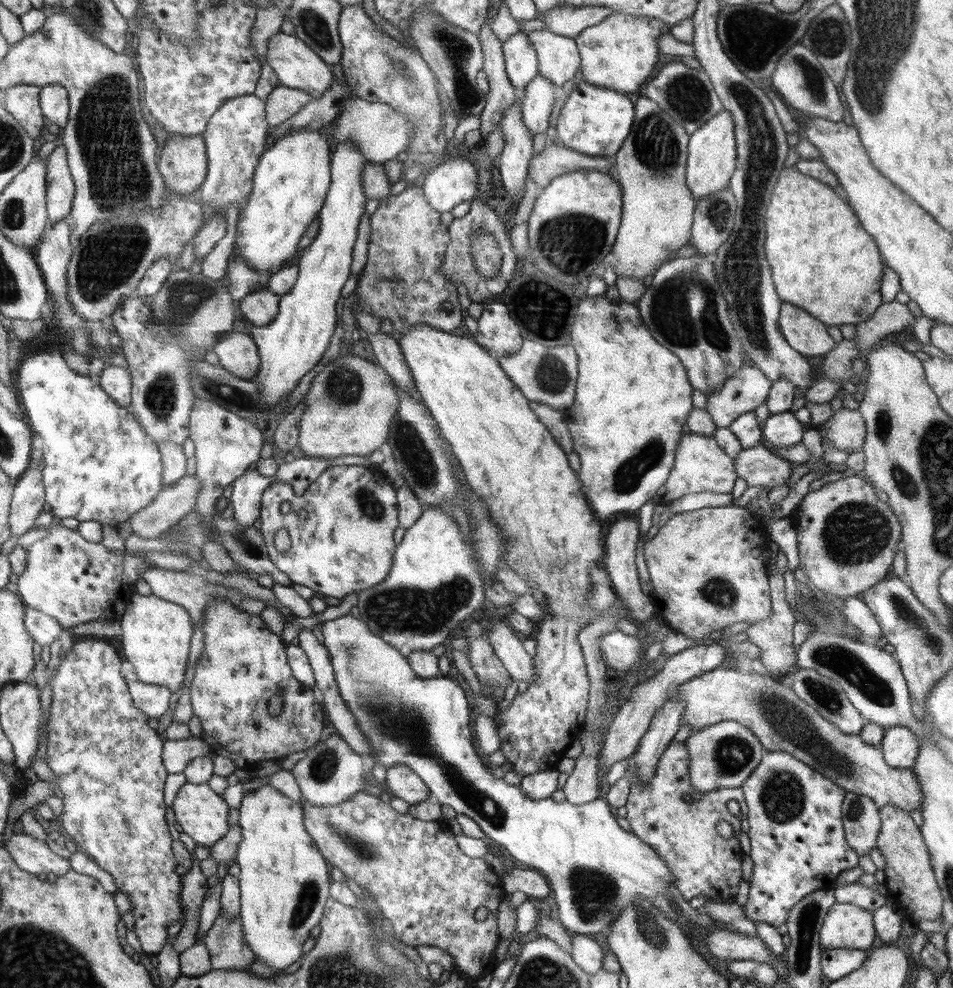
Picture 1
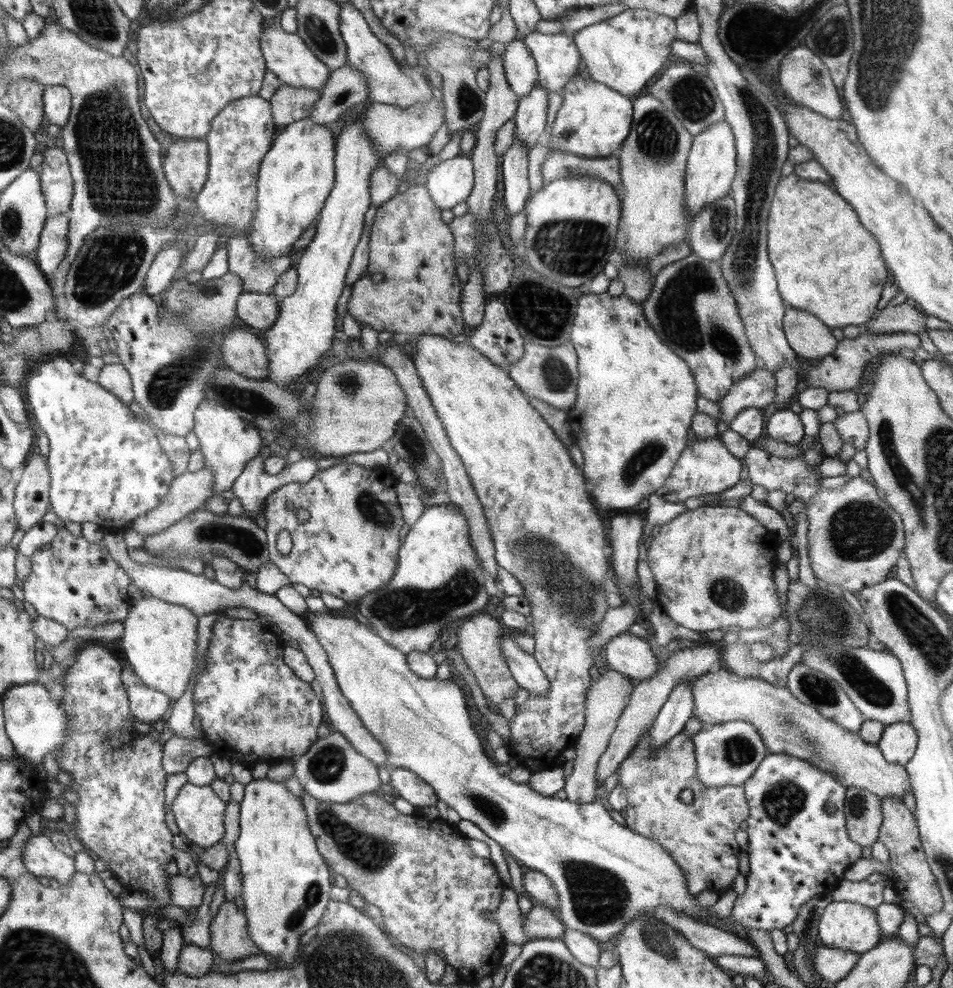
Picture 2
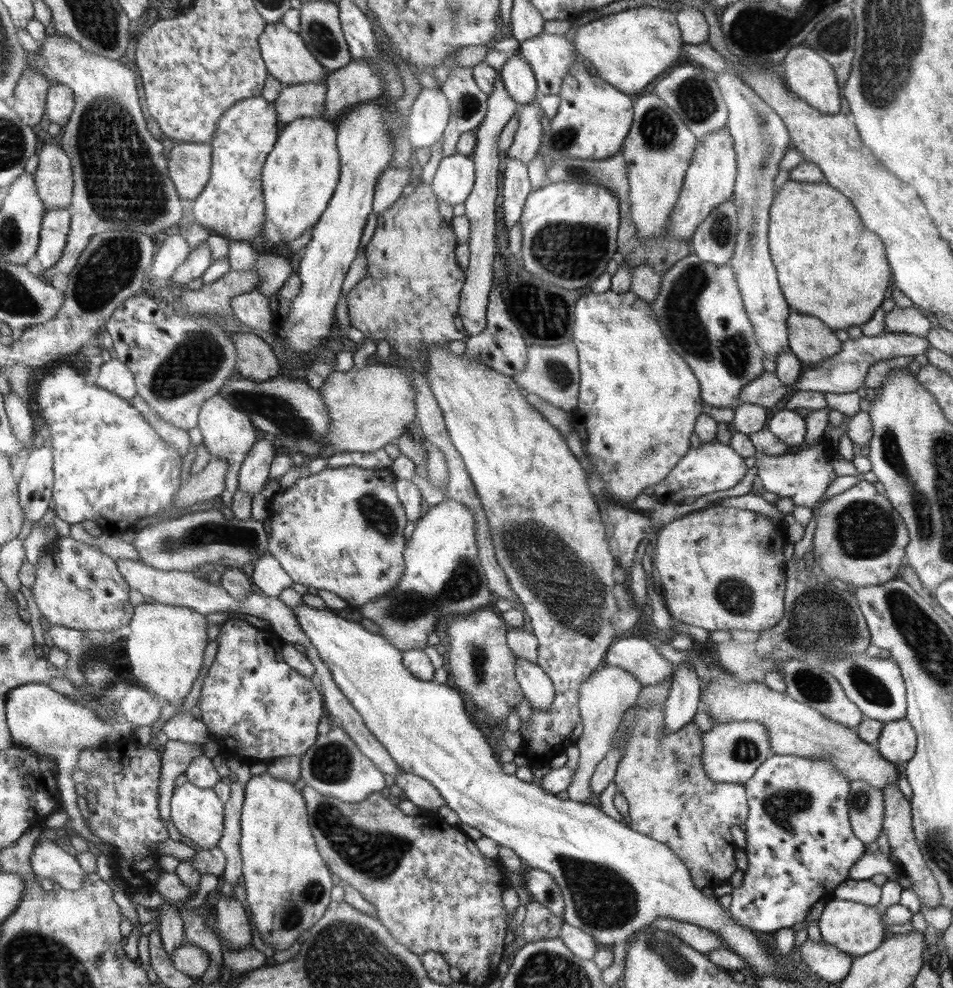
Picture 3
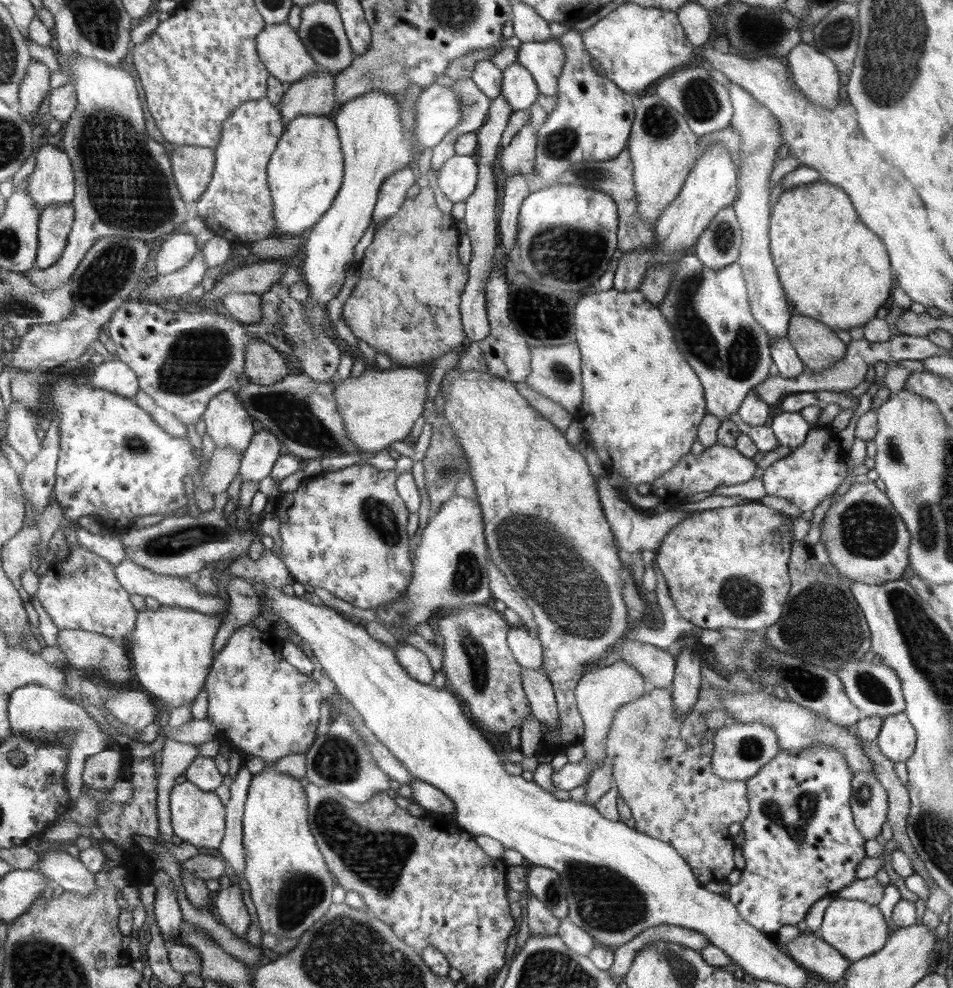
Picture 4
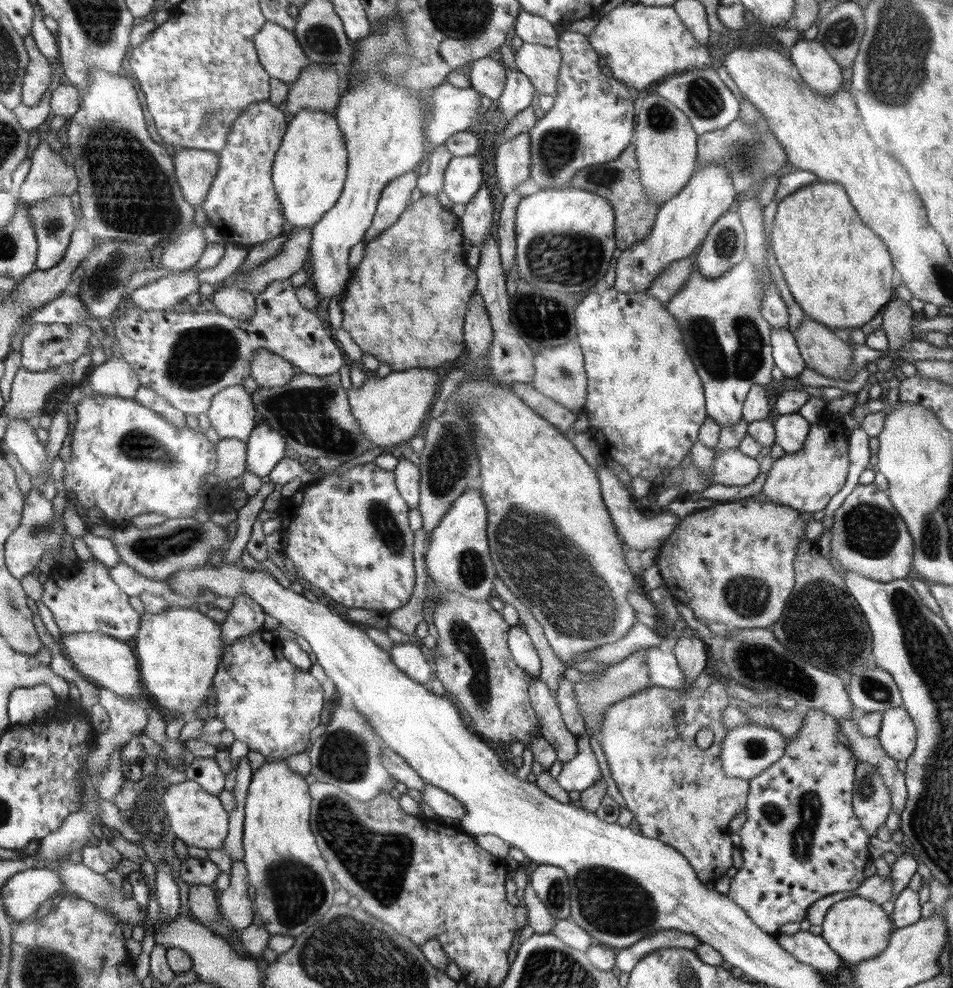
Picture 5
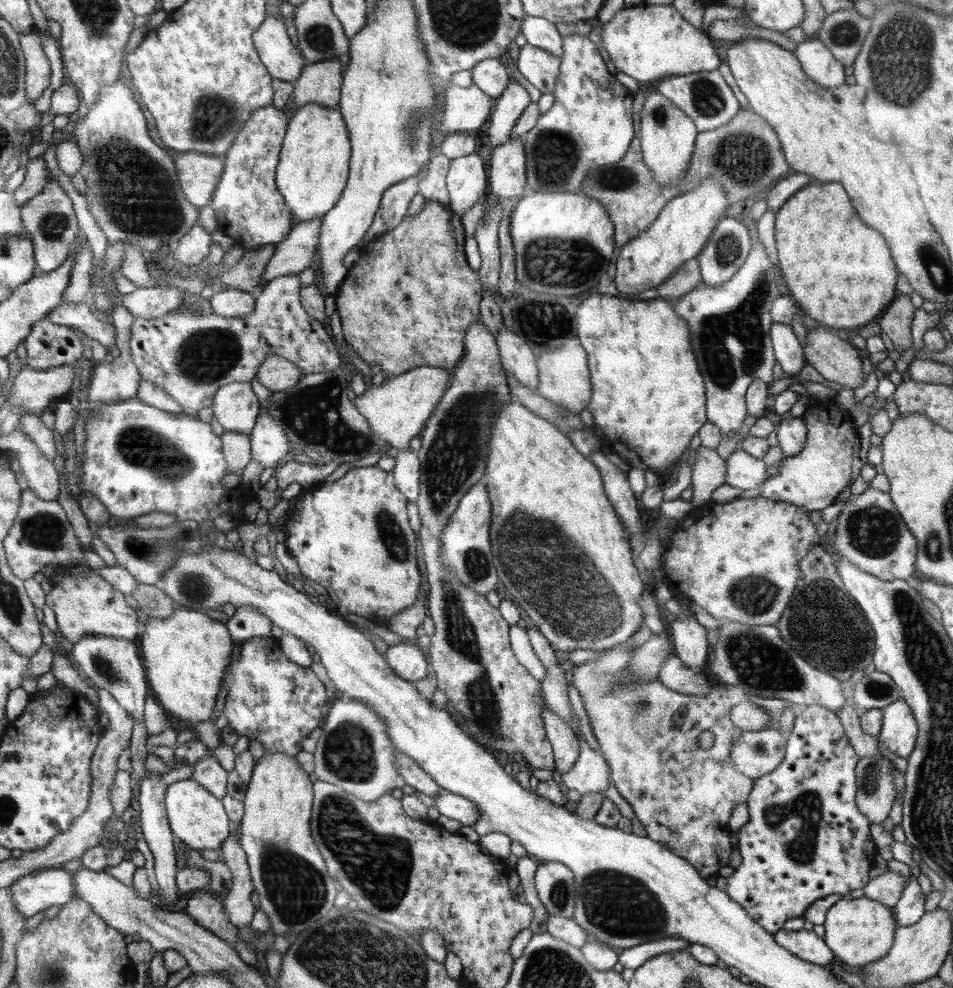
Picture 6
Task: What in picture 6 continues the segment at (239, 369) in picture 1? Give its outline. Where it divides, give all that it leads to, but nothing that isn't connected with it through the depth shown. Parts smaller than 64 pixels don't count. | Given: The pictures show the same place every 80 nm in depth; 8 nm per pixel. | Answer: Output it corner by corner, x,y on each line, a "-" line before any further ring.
270,354
258,367
255,378
271,392
282,392
296,386
303,375
303,370
293,362
276,354

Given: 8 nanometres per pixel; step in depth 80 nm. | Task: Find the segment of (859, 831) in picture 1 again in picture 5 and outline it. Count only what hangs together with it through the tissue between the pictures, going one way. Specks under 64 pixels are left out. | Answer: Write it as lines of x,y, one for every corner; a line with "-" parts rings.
860,761
855,766
852,808
860,820
860,826
866,829
870,837
876,836
878,828
886,823
892,811
890,790
884,786
880,772
872,764

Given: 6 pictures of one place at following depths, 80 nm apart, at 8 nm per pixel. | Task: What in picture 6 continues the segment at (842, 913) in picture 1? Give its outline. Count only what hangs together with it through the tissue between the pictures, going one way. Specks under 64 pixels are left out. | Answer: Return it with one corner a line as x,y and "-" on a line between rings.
866,895
854,899
842,897
829,908
823,925
825,943
849,969
862,968
884,958
892,948
898,927
892,909

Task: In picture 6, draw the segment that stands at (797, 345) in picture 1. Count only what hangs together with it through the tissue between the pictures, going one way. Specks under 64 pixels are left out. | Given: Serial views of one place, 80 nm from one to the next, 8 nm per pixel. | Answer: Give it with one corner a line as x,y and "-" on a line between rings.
818,324
807,331
802,348
805,362
814,366
826,380
851,389
866,384
867,376
858,349
841,340
834,330

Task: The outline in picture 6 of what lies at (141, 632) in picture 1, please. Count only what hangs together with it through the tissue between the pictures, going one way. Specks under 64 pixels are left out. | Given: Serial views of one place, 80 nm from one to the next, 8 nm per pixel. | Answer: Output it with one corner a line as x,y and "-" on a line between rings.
176,607
168,618
148,617
146,629
138,636
140,639
140,656
144,662
149,688
155,694
157,701
170,714
181,720
189,720
193,723
212,720
216,697
221,689
227,664
231,661
232,647
234,642
226,625
216,621
206,613
188,610
185,607

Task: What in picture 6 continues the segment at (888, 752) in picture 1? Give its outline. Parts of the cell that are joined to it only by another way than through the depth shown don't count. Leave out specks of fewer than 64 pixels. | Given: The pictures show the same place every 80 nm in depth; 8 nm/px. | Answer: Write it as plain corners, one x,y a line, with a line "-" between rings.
902,699
882,709
883,721
879,740
890,752
908,759
916,748
918,725
912,709

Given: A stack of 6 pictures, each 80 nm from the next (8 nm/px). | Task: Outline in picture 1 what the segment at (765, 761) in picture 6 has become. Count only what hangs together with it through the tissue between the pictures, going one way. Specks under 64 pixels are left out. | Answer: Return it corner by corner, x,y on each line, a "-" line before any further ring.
720,721
694,730
684,744
690,756
688,778
700,794
724,788
741,788
766,752
754,733
736,721

